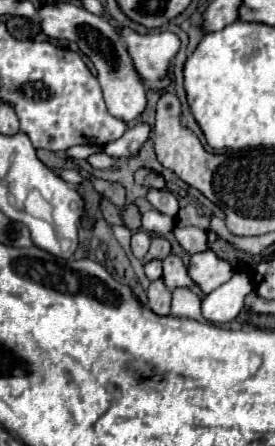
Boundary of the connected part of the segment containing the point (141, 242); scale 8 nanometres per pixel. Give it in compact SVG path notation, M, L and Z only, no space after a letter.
M137 230L135 234L133 234L133 238L131 238L131 250L133 250L133 254L141 260L141 258L145 258L145 254L147 254L147 250L149 250L149 244L151 244L151 236L149 236L149 232L145 232L145 230Z

